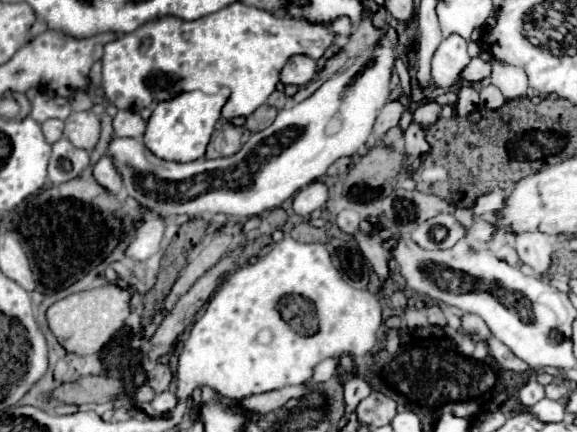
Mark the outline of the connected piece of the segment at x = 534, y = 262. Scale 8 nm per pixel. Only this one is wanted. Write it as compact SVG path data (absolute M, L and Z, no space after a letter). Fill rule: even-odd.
M538 231L514 237L514 247L518 251L520 261L540 275L546 275L550 269L550 243L552 237L542 235Z

